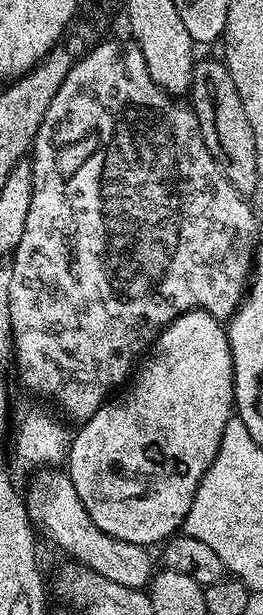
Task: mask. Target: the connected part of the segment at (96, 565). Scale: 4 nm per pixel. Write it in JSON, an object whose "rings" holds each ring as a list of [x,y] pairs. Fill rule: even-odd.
{"rings":[[[49,471],[38,479],[37,485],[27,495],[27,512],[32,524],[59,547],[75,547],[74,558],[90,571],[101,573],[109,581],[117,585],[125,585],[129,589],[143,589],[153,578],[151,571],[151,551],[141,545],[126,543],[119,538],[109,537],[93,523],[77,496],[73,483],[66,472]]]}

